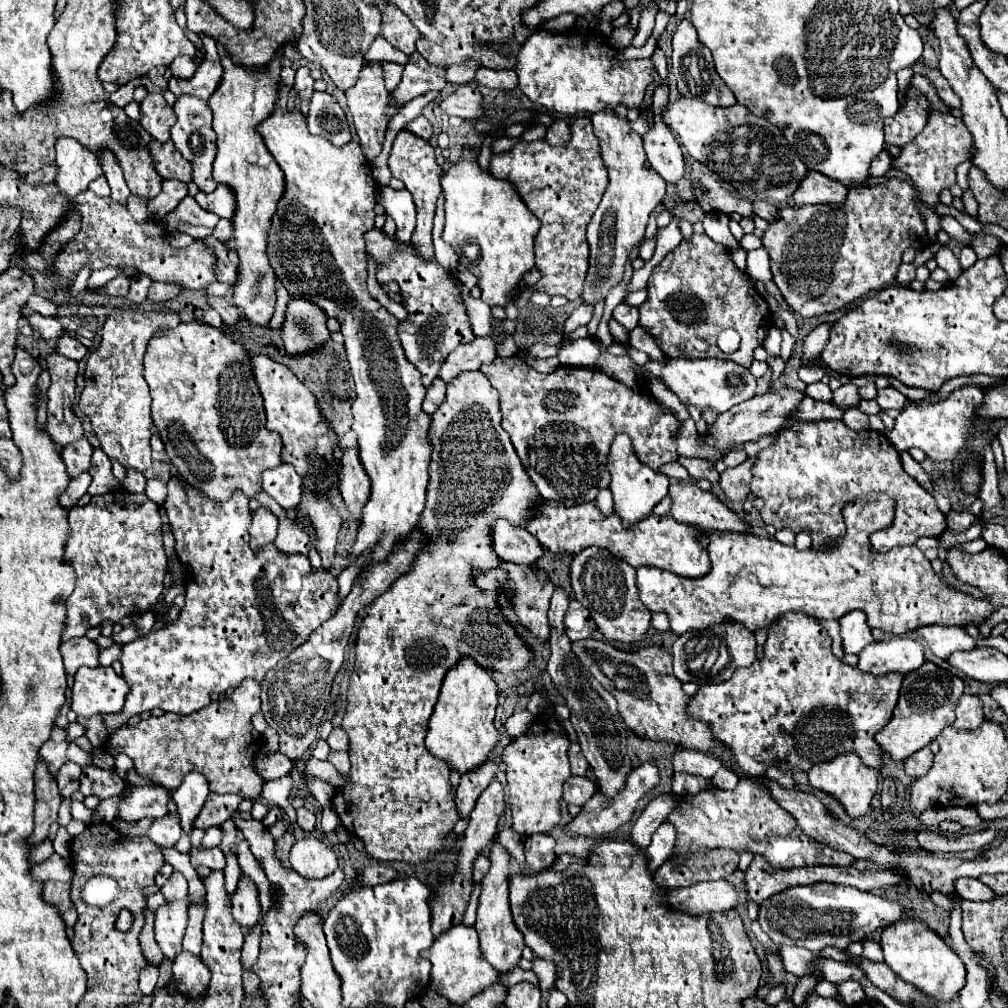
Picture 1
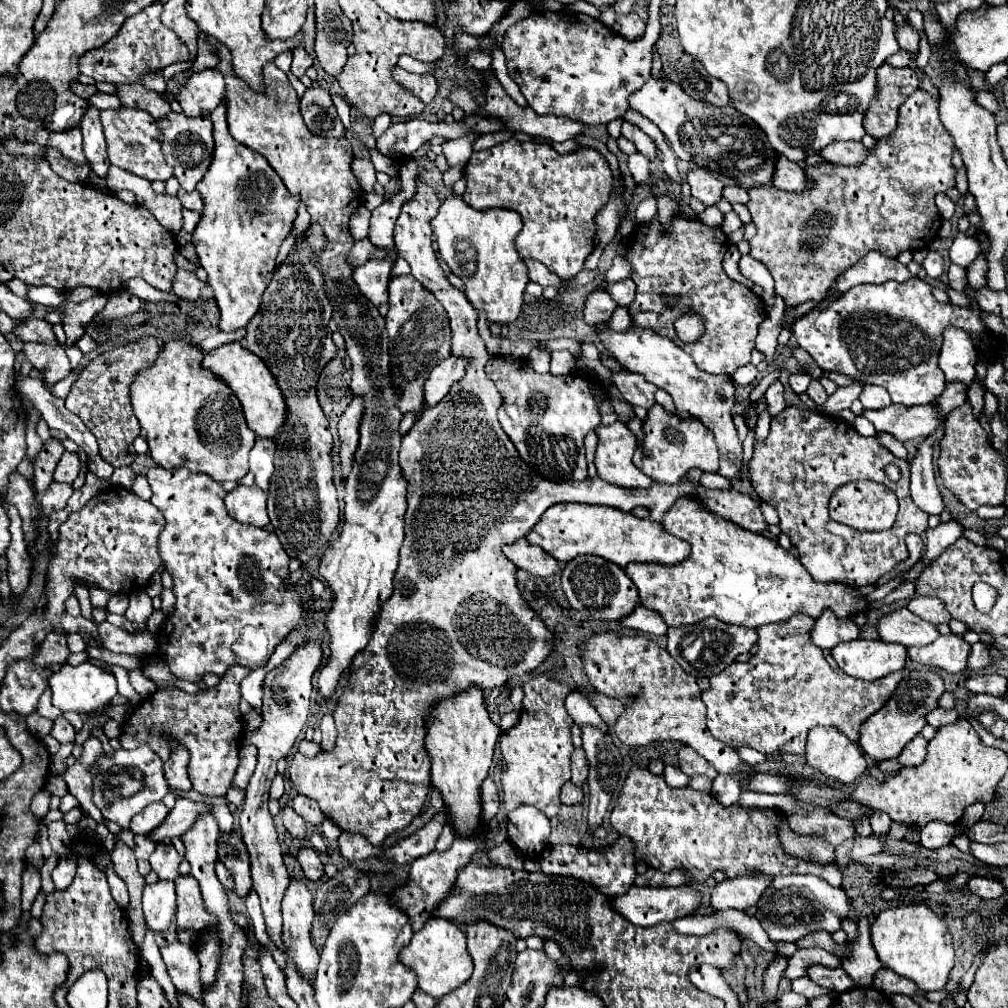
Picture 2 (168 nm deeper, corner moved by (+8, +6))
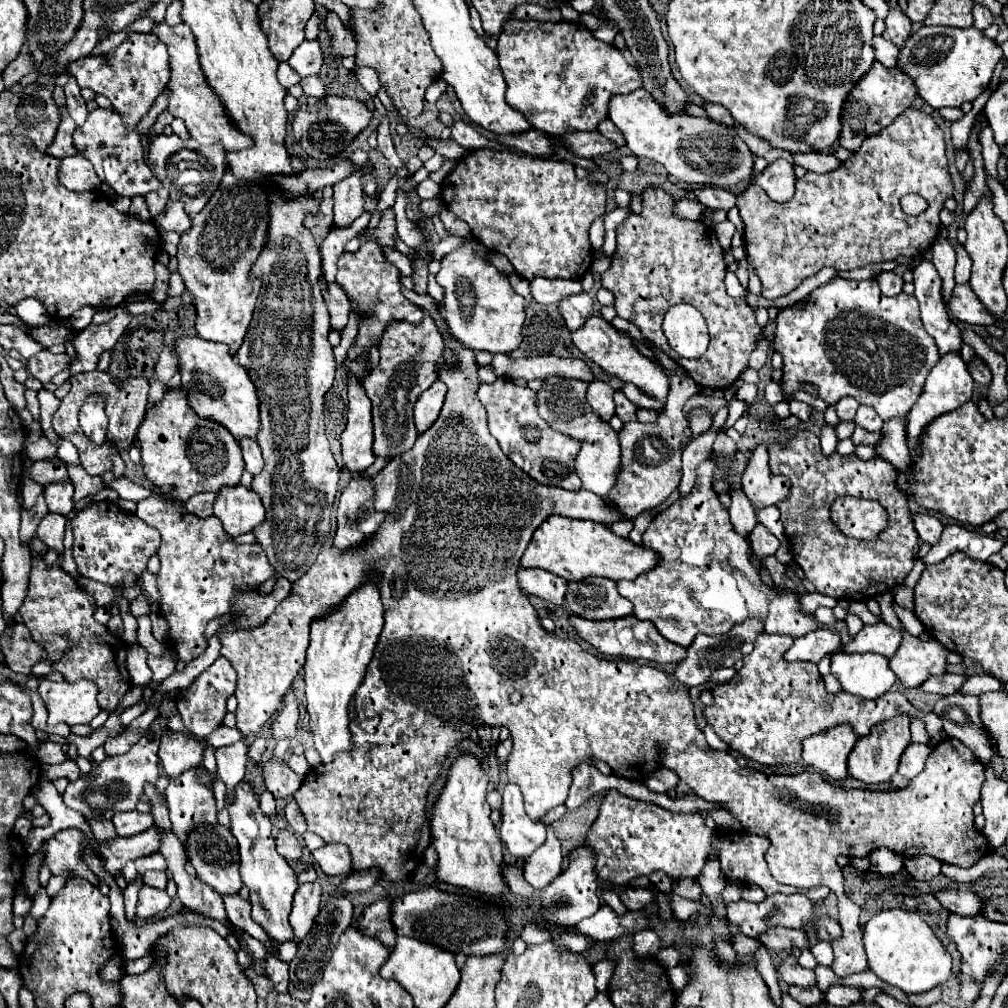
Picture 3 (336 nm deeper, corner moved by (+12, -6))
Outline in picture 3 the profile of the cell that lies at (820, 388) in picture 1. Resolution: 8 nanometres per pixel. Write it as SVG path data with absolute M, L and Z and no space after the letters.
M768 382L768 384L766 384L766 388L764 388L764 398L766 398L770 404L782 402L782 400L784 400L784 396L782 396L780 384L776 384L776 382Z

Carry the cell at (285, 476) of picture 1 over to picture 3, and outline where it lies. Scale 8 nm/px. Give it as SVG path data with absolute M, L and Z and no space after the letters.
M238 438L238 444L242 448L242 458L246 462L246 470L250 474L260 474L262 472L262 466L264 466L264 460L262 460L262 452L256 444L256 440L252 438Z

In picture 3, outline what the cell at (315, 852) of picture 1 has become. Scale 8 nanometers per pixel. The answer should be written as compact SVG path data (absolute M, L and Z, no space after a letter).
M318 882L302 884L296 890L292 912L288 918L290 926L294 928L296 940L302 940L302 936L306 936L306 932L310 932L310 928L314 926L314 918L318 916L318 910L320 910L320 894L322 894L322 888Z

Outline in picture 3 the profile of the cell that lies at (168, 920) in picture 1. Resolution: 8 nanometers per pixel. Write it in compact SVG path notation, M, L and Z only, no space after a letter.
M142 884L138 892L138 906L136 906L136 918L150 920L158 914L166 912L170 906L170 896L164 890L152 888L148 884Z

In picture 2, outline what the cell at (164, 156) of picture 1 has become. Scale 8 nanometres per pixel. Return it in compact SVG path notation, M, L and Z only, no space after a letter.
M120 108L120 110L102 110L100 112L106 144L108 144L108 158L114 166L128 170L136 176L142 176L150 182L154 180L168 180L174 170L166 164L166 158L162 156L162 134L158 132L156 120L142 110L132 108Z

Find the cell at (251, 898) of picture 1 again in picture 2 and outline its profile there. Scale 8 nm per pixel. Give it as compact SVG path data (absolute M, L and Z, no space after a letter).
M238 832L222 834L218 838L218 860L226 864L234 878L234 892L240 898L246 898L252 890L252 878L250 878L250 860L246 846Z

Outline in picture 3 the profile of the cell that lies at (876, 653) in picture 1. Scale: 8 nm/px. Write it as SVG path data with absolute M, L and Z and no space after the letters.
M844 652L834 654L832 656L832 676L842 684L844 692L850 692L862 698L880 698L896 682L894 672L888 666L888 658L870 654L870 652L868 654L844 654Z

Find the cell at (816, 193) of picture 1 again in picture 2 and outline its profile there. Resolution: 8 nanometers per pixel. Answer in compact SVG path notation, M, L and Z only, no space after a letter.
M780 156L776 164L776 174L774 174L774 186L786 192L804 192L808 184L804 168L800 168L796 162L790 162L788 158Z

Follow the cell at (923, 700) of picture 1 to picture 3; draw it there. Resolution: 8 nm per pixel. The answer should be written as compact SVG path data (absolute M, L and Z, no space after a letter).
M900 714L892 720L886 720L878 726L874 726L868 736L860 738L858 744L854 746L854 750L848 756L848 776L856 778L856 780L862 780L866 784L888 782L898 770L898 762L900 762L900 756L902 756L904 748L910 744L908 724L910 724L910 718Z

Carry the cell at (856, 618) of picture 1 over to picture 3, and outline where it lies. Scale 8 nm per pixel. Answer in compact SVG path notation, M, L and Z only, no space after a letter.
M814 630L806 636L794 638L794 644L786 650L784 658L790 662L820 662L826 654L840 648L840 636L830 630Z

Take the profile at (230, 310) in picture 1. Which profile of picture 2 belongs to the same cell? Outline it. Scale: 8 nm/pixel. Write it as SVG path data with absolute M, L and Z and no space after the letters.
M178 270L176 278L174 278L174 284L172 284L172 292L180 298L186 298L186 300L198 300L200 298L200 290L204 288L206 284L202 280L196 278L196 274L192 272L186 272L186 270Z

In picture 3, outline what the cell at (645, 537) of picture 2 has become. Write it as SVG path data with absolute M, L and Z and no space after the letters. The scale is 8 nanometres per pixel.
M550 516L534 532L524 556L522 568L548 570L568 582L582 580L590 576L604 576L610 580L634 580L642 572L648 572L658 564L658 556L644 548L632 544L628 538L614 536L608 526L592 520L572 520L564 516Z

